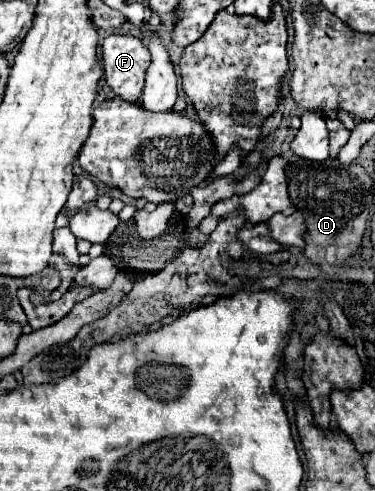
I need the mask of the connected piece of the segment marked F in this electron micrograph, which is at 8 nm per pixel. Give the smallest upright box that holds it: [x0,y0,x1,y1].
[102,35,150,101]

